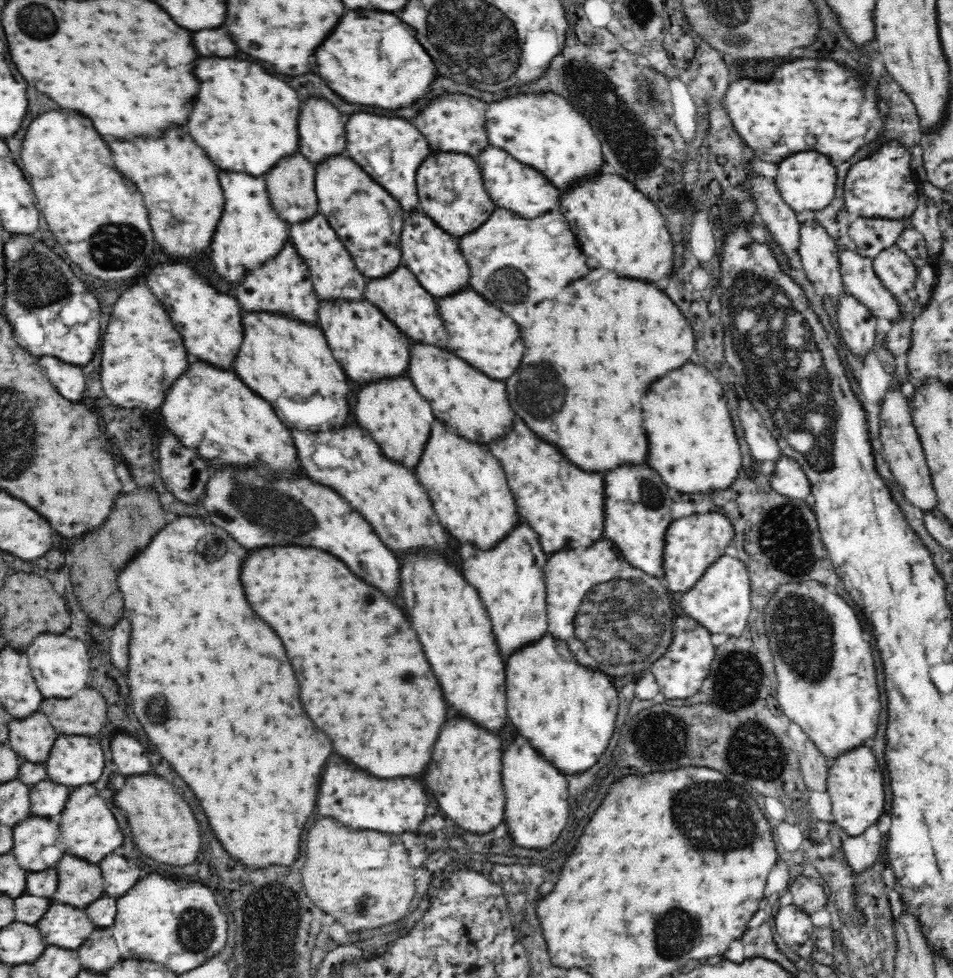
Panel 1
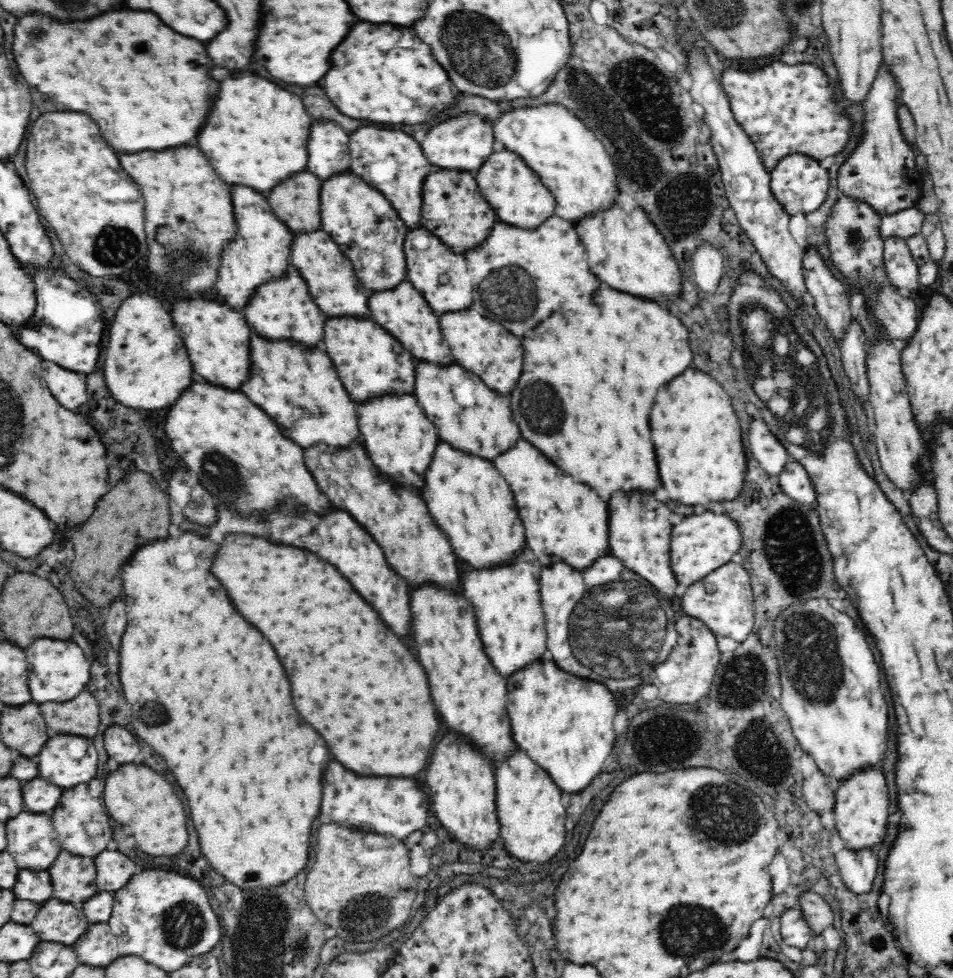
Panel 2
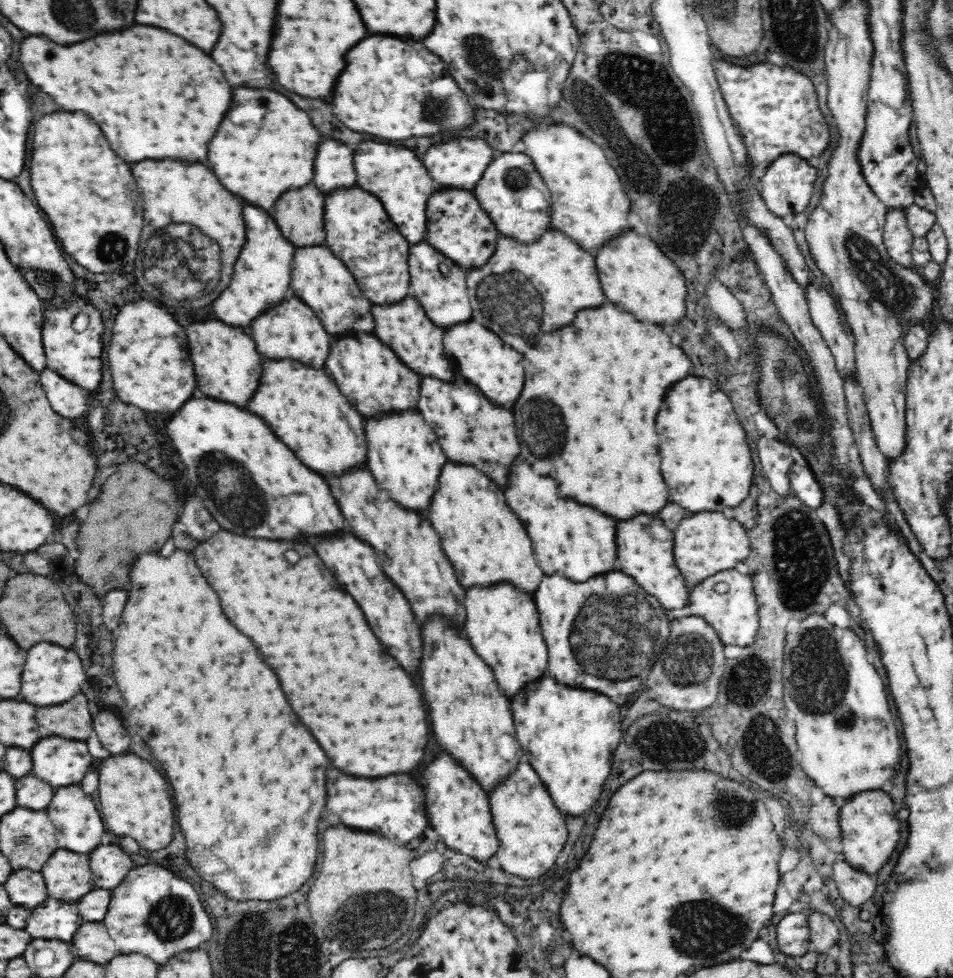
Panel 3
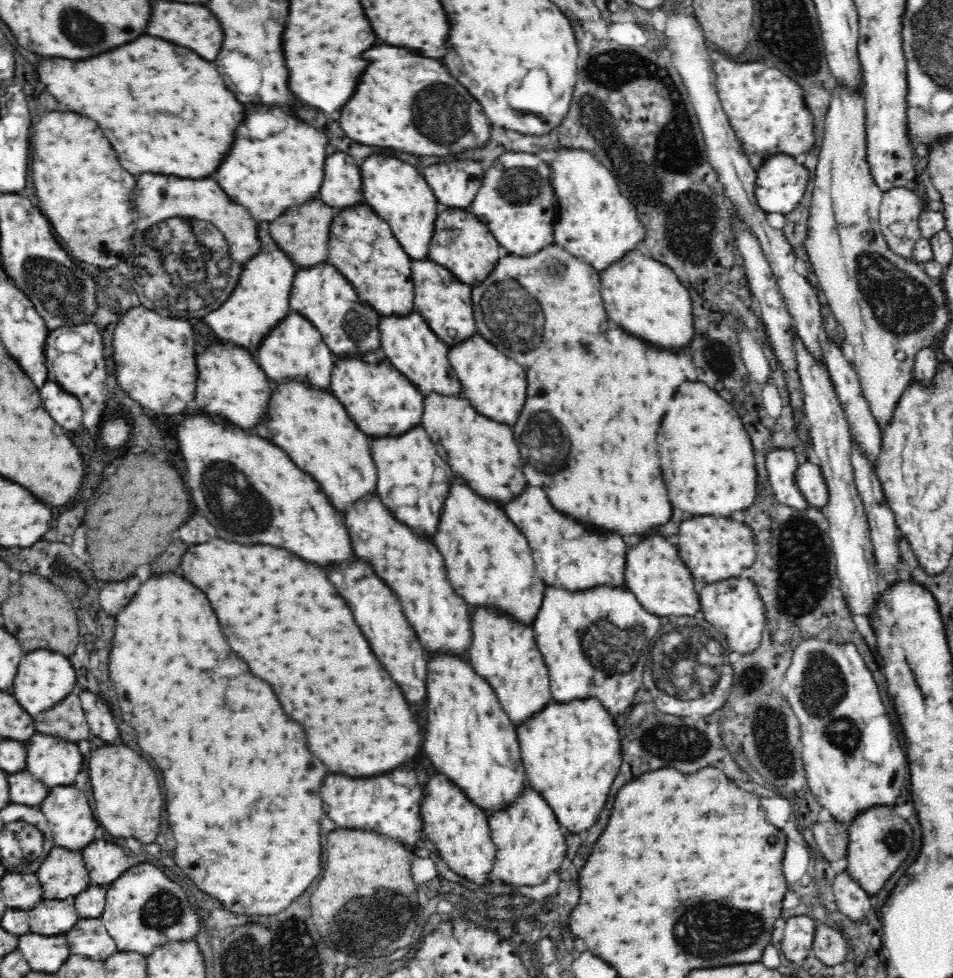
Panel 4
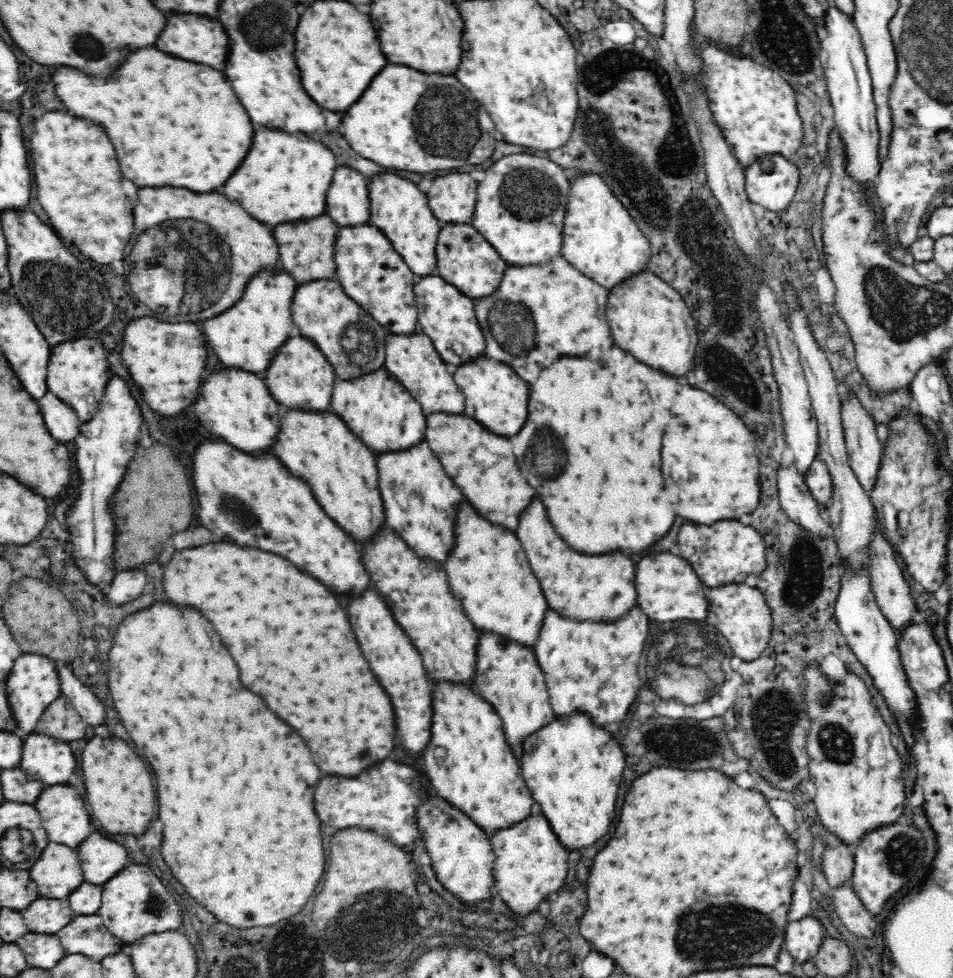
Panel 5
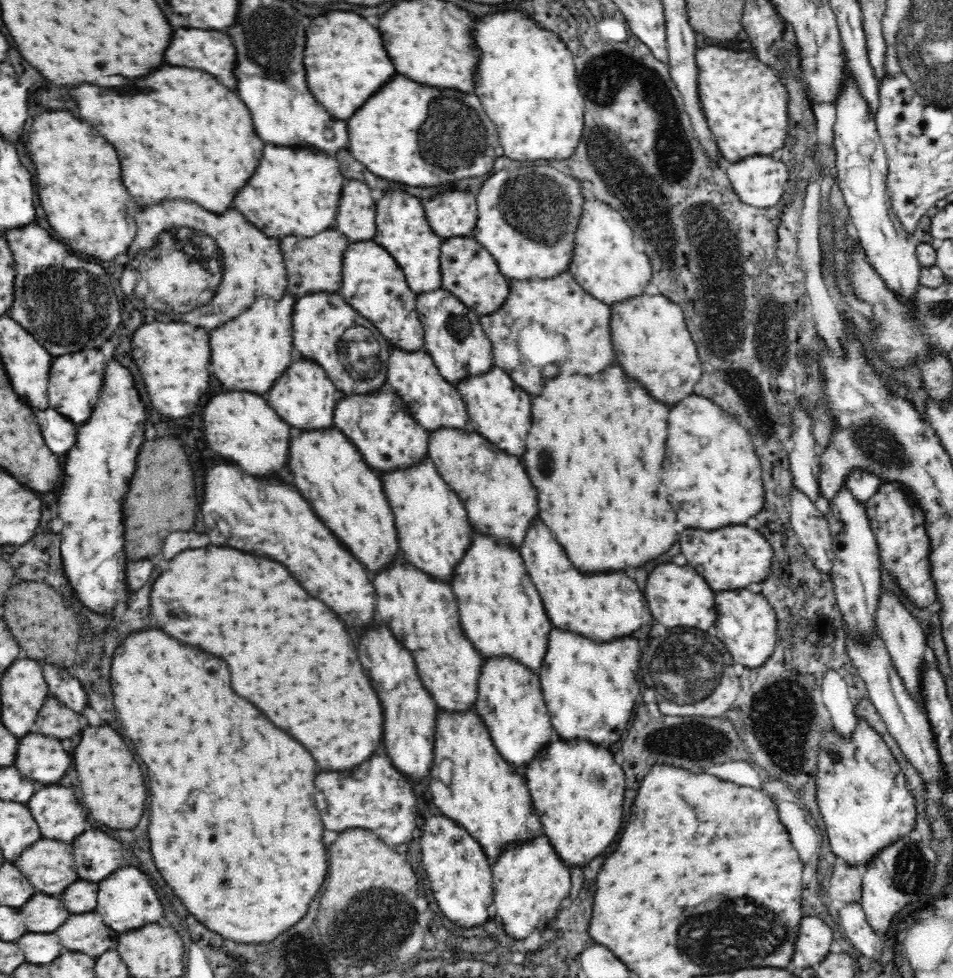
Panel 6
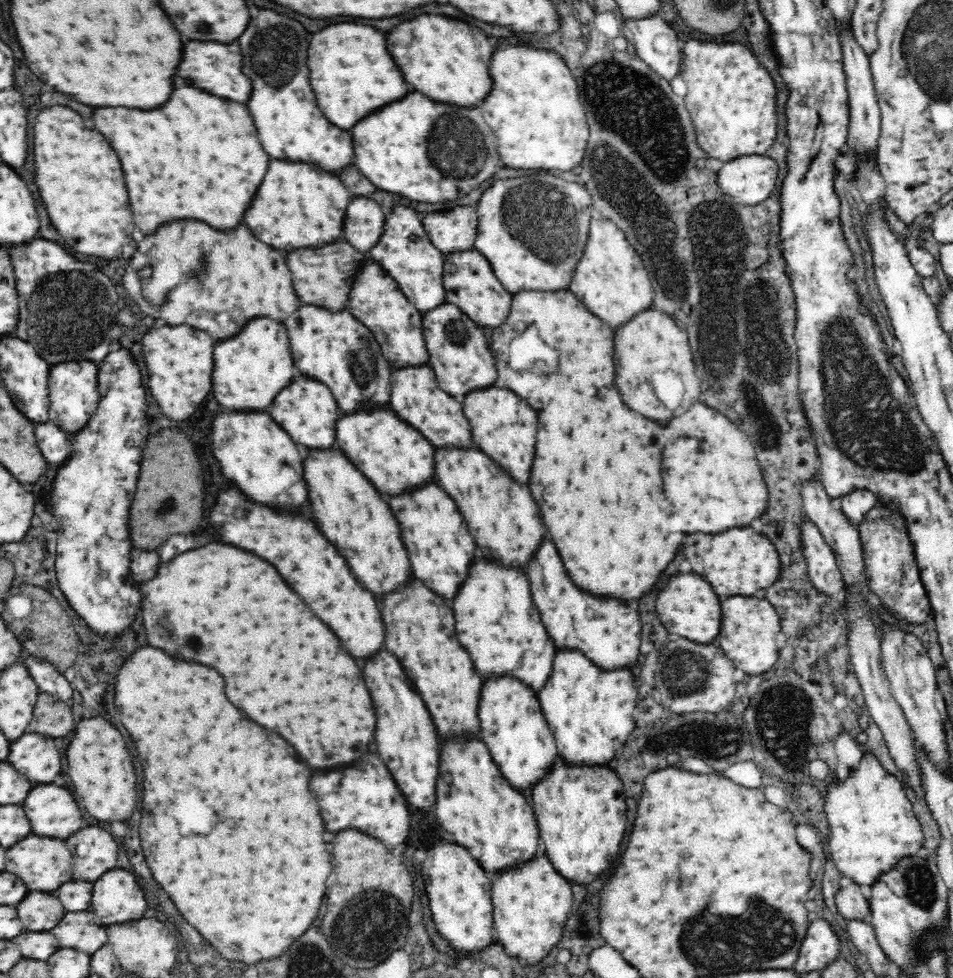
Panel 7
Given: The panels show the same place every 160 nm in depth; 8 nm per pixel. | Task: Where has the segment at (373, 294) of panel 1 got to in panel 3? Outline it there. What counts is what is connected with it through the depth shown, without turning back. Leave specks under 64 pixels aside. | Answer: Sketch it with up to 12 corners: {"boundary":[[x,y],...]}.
{"boundary":[[408,295],[376,304],[373,334],[406,367],[444,382],[445,329]]}

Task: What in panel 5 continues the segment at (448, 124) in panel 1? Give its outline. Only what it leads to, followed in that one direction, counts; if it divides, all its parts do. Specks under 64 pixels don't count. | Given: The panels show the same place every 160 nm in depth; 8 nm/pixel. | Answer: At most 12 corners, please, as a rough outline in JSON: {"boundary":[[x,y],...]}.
{"boundary":[[437,177],[428,207],[443,225],[471,225],[478,183]]}

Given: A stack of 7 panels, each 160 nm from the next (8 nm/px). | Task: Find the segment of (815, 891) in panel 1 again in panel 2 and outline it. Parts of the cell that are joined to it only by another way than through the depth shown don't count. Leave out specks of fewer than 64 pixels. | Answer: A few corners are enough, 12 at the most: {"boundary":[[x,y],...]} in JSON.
{"boundary":[[804,886],[797,902],[816,936],[834,915],[820,894]]}

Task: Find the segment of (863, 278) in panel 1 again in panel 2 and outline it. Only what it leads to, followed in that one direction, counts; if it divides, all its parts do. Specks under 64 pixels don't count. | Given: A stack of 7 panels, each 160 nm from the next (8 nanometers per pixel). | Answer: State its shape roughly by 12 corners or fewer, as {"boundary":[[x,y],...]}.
{"boundary":[[891,288],[873,314],[906,345],[920,320],[914,300]]}

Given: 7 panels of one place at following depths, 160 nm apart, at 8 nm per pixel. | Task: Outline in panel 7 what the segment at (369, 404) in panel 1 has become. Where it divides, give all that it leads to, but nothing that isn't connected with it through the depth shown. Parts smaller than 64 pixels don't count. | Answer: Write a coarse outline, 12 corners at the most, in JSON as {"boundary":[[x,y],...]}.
{"boundary":[[440,486],[390,498],[414,577],[452,600],[474,538]]}

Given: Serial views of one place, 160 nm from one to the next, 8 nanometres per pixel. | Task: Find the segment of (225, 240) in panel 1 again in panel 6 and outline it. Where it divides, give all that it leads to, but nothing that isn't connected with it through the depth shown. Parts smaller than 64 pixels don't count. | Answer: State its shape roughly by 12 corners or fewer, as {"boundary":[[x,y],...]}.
{"boundary":[[258,296],[210,332],[226,390],[266,394],[299,360],[292,308]]}

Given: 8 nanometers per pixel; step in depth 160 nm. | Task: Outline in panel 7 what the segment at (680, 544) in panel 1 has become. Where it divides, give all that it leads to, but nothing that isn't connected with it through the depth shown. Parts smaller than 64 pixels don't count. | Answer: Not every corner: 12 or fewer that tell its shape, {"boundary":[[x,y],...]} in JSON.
{"boundary":[[752,528],[690,534],[682,546],[720,600],[778,580],[772,542]]}

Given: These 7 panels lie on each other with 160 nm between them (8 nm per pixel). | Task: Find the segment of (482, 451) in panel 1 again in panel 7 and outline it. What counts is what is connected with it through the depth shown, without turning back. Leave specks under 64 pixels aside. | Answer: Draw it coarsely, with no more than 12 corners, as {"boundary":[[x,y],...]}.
{"boundary":[[478,560],[454,598],[482,678],[536,694],[556,648],[522,570]]}

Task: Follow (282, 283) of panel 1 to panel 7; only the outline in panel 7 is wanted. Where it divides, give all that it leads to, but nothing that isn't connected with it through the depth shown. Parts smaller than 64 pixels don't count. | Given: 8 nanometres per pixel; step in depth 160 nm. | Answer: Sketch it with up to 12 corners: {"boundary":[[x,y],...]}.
{"boundary":[[304,375],[268,412],[296,444],[328,450],[338,408],[328,387]]}

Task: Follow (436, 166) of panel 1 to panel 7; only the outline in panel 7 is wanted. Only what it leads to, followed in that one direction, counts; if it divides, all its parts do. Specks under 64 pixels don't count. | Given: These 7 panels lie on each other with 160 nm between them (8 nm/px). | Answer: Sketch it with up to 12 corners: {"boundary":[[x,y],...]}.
{"boundary":[[475,249],[445,256],[446,303],[481,328],[507,321],[513,296]]}

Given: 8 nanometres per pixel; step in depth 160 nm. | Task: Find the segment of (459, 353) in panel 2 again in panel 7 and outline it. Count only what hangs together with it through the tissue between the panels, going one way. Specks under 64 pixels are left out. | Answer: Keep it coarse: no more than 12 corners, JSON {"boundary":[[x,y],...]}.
{"boundary":[[496,386],[462,403],[478,446],[516,482],[530,478],[536,412]]}

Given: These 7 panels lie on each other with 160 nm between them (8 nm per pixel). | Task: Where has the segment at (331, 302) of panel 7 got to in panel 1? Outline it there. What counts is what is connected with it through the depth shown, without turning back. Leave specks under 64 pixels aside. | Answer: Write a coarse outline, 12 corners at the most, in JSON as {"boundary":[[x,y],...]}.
{"boundary":[[302,154],[266,176],[289,226],[318,212],[315,166]]}

